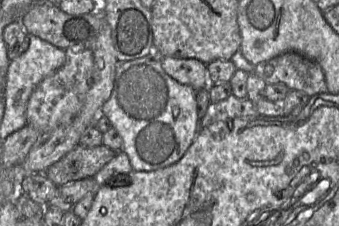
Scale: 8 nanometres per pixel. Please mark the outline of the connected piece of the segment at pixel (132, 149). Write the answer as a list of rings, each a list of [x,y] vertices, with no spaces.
[[[154,49],[148,56],[119,63],[111,94],[99,113],[108,118],[122,137],[122,151],[127,154],[134,171],[153,171],[175,164],[186,153],[200,130],[197,91],[170,77],[162,68],[161,58]]]

